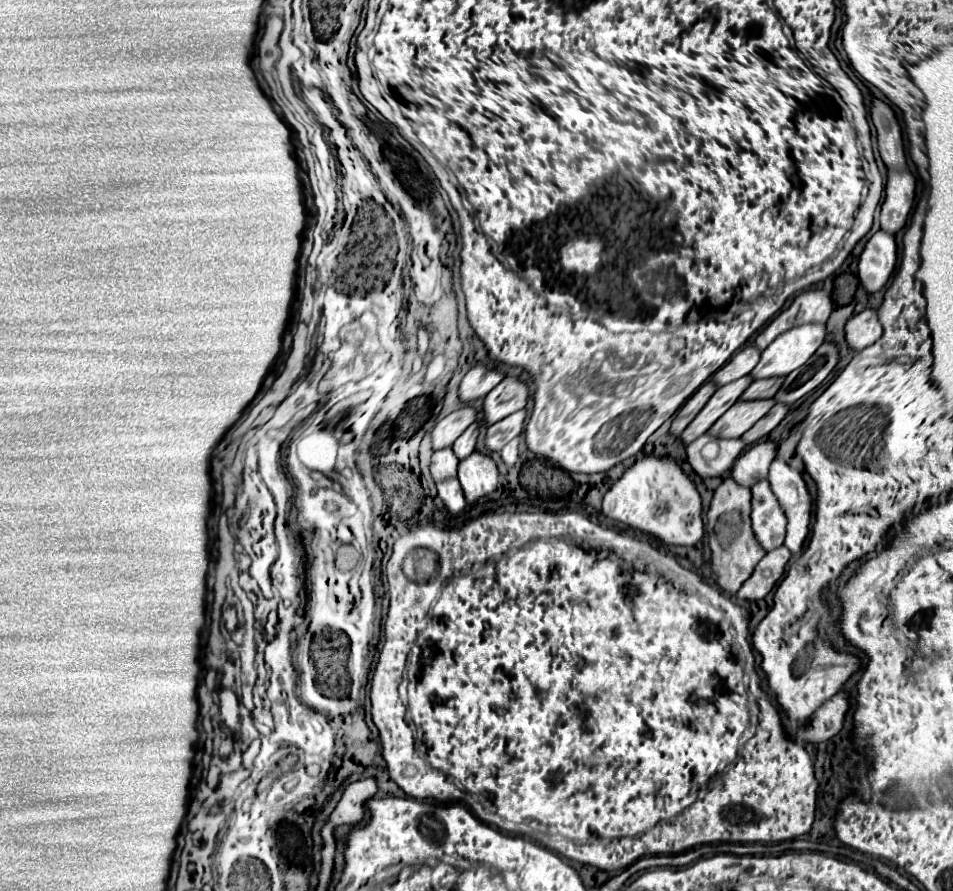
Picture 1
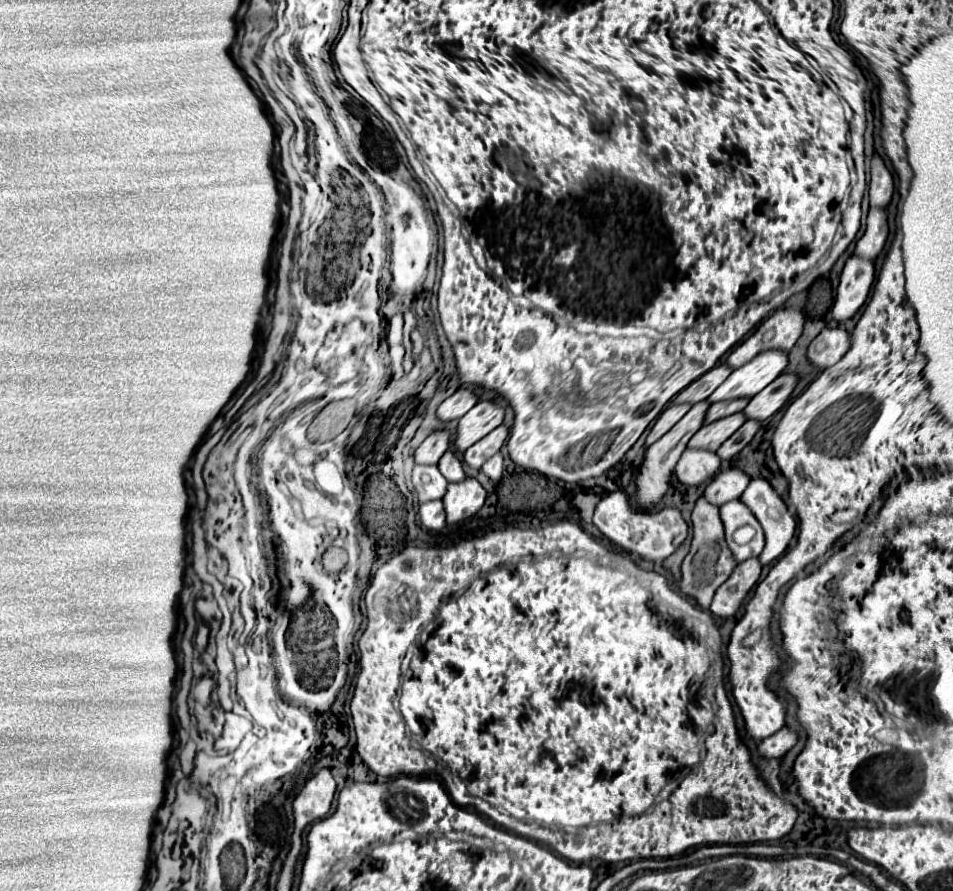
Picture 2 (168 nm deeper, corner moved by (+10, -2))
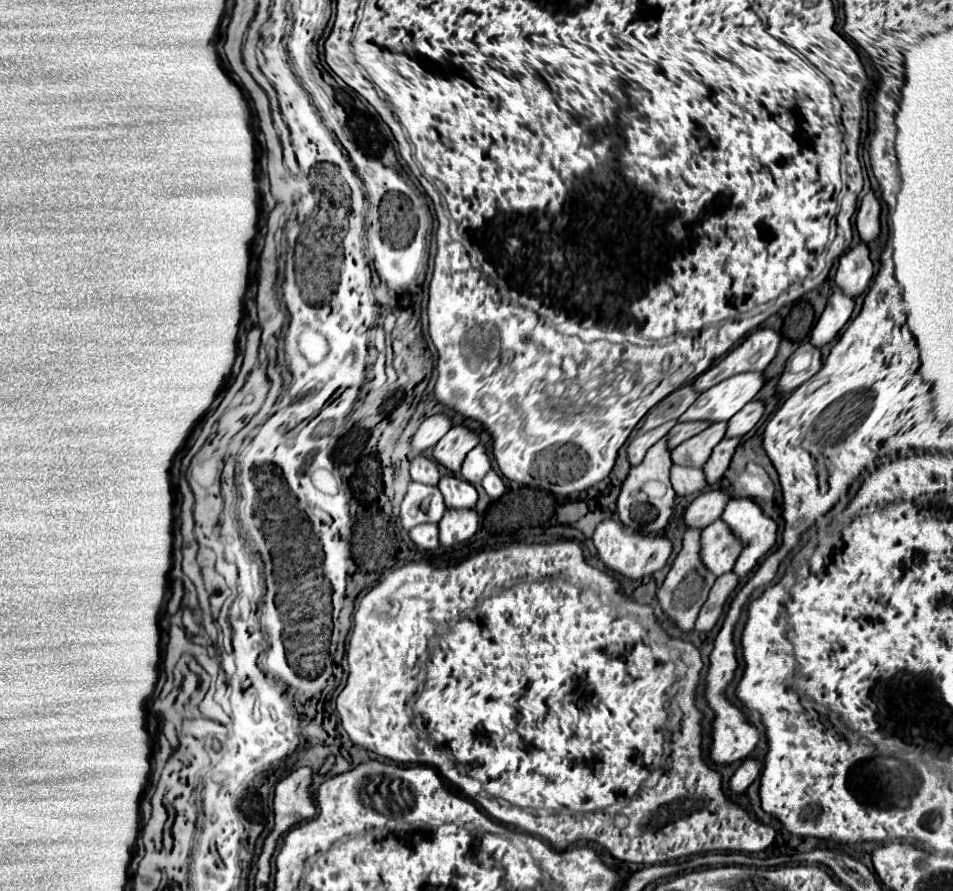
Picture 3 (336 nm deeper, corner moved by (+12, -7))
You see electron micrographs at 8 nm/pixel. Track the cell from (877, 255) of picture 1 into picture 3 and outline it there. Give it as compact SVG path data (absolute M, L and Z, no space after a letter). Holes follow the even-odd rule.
M834 291L826 309L822 311L820 319L814 325L810 343L814 347L824 347L826 343L830 343L838 335L838 331L848 323L852 309L854 309L854 299L840 295L840 291Z

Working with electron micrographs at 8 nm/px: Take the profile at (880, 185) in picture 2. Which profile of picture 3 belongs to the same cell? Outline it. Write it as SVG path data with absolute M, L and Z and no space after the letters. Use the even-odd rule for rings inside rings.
M872 191L864 197L864 201L858 209L856 229L858 229L862 243L866 243L866 245L880 235L880 203Z

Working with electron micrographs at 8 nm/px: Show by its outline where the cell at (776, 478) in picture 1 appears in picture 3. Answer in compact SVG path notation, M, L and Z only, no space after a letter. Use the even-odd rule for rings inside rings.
M730 499L720 519L742 541L742 551L734 563L732 573L744 581L758 559L772 549L778 525L766 517L752 499Z

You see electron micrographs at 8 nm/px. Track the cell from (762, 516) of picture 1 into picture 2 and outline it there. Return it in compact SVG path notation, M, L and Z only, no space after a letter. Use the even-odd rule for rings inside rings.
M742 500L726 502L720 508L720 518L726 526L726 540L730 550L738 562L758 556L764 550L764 530Z

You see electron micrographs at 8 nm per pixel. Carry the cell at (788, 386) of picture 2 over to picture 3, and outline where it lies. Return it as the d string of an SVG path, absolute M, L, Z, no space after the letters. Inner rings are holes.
M752 401L748 403L748 407L740 409L730 421L728 421L728 429L726 429L726 439L728 437L744 437L762 417L764 413L764 403L762 401Z

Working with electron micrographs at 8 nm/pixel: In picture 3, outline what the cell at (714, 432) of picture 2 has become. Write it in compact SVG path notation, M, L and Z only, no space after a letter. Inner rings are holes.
M712 423L704 433L698 433L688 441L680 443L672 451L674 465L704 467L704 463L712 455L712 449L724 439L724 433L726 433L726 423Z

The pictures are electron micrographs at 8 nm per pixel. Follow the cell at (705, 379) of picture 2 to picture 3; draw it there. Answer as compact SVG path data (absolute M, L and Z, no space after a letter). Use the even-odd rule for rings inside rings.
M684 385L680 389L676 389L674 393L670 393L668 397L664 397L658 405L654 405L642 427L640 427L640 433L646 433L646 431L652 431L656 427L660 427L662 423L666 421L672 421L672 419L678 419L694 401L696 401L698 393L692 389L692 385Z

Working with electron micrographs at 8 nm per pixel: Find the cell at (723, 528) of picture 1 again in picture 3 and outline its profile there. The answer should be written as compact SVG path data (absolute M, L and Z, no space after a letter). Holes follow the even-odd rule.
M688 529L686 533L684 533L684 541L682 541L682 549L680 549L680 553L676 555L676 559L674 559L674 563L672 563L672 567L670 567L670 571L668 571L668 575L666 575L666 579L664 579L664 583L662 583L662 587L658 589L658 593L656 593L656 597L658 597L658 603L660 603L660 609L664 611L664 615L682 631L682 633L688 633L688 631L692 631L692 627L694 627L694 621L696 621L696 617L698 617L698 611L700 611L700 607L704 605L704 601L706 601L706 597L708 597L708 591L710 591L710 587L714 585L714 581L716 581L716 577L712 577L712 573L702 565L702 561L700 561L700 555L698 555L698 551L700 551L700 531L698 529Z

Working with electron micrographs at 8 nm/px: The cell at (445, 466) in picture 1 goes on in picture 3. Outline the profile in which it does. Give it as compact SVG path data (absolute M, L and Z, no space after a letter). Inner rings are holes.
M410 483L408 493L400 505L400 523L406 531L410 531L420 523L438 523L444 511L446 507L438 487Z

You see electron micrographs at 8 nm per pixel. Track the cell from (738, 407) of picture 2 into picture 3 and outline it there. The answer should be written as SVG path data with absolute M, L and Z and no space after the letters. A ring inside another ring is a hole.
M692 421L692 423L676 423L676 425L670 429L670 433L666 435L666 439L668 439L668 449L672 451L672 449L674 449L674 447L678 447L682 441L686 441L686 439L694 437L696 433L704 431L708 425L710 425L710 423L704 423L704 421Z

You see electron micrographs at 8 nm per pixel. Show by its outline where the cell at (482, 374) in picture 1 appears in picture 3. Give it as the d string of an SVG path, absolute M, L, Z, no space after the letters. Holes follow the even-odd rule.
M444 413L428 417L412 437L412 443L410 443L412 451L416 455L420 455L420 453L432 449L442 439L442 435L450 431L450 427L452 427L452 423Z

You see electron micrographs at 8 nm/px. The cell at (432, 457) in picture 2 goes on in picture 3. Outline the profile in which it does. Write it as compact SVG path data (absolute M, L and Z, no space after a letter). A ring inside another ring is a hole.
M418 455L418 457L414 457L414 461L410 465L410 477L412 477L412 481L418 481L424 485L436 485L440 479L440 471L432 459Z

